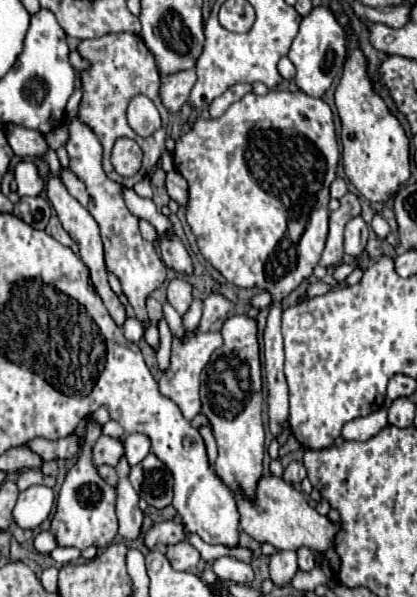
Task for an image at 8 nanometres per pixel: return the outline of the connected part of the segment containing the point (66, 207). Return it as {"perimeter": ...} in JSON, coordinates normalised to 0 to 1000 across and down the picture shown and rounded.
{"perimeter":[[[122,295],[122,302],[113,305],[113,328],[118,328],[118,338],[127,342],[132,355],[137,355],[137,365],[146,369],[151,382],[165,389],[165,395],[185,405],[189,412],[189,425],[194,425],[194,436],[209,442],[209,449],[218,452],[218,466],[223,466],[223,476],[228,476],[228,486],[233,492],[242,496],[252,516],[261,519],[266,533],[276,536],[281,546],[295,546],[305,526],[300,526],[300,513],[290,509],[290,503],[281,499],[281,492],[266,486],[261,472],[257,472],[257,446],[252,446],[252,436],[247,436],[247,409],[242,409],[242,395],[237,395],[237,379],[233,372],[223,369],[223,362],[209,355],[209,348],[199,348],[180,332],[170,332],[170,325],[161,325],[161,315],[151,312],[151,305],[132,295]]]}

